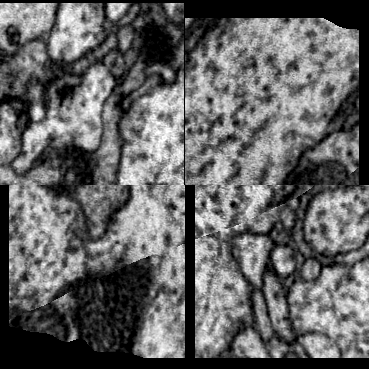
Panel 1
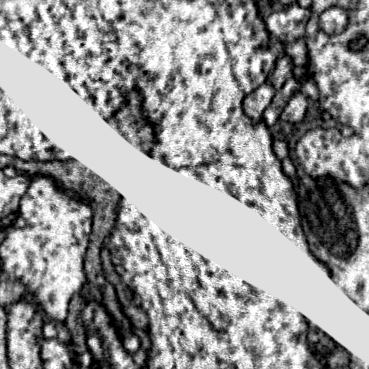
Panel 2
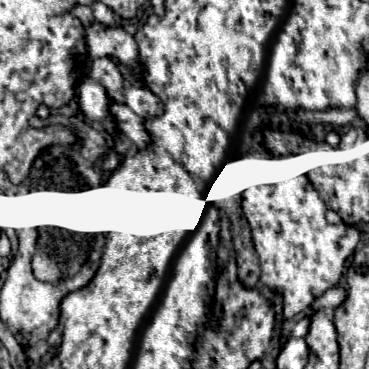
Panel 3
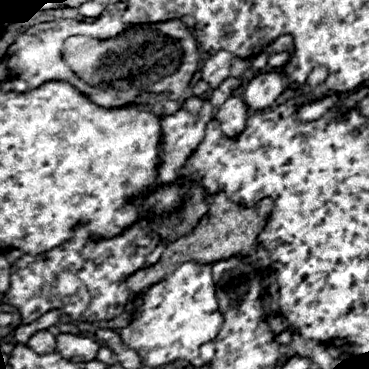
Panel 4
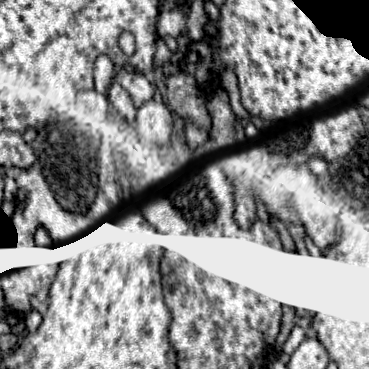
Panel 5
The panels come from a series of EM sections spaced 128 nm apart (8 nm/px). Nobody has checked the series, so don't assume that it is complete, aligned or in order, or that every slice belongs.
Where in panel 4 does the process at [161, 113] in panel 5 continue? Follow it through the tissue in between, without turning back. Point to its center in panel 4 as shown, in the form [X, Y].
[231, 117]

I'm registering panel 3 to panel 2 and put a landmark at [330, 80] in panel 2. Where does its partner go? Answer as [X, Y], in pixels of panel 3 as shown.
[51, 74]

